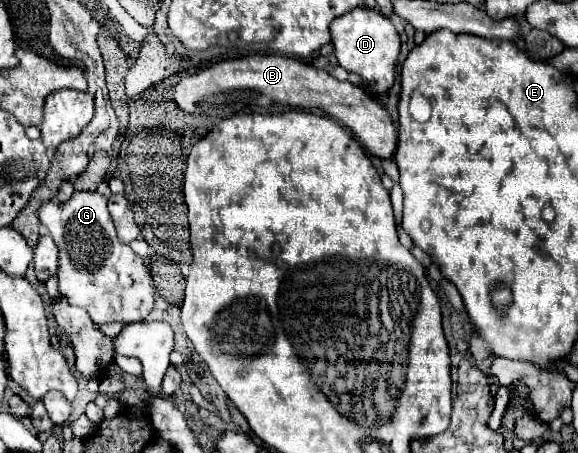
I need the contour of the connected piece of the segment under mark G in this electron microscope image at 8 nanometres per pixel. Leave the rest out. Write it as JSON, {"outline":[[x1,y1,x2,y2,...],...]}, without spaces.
{"outline":[[75,191,71,201,67,203,59,203,59,201,45,203,39,209,39,219,43,229,59,245,59,271,57,271,59,293,67,297,71,305,83,307,97,325,115,323,115,321,135,323,135,321,145,321,149,317,153,309,153,295,155,295,149,267,139,255,131,251,129,245,117,239,105,195,101,195,99,191]]}

